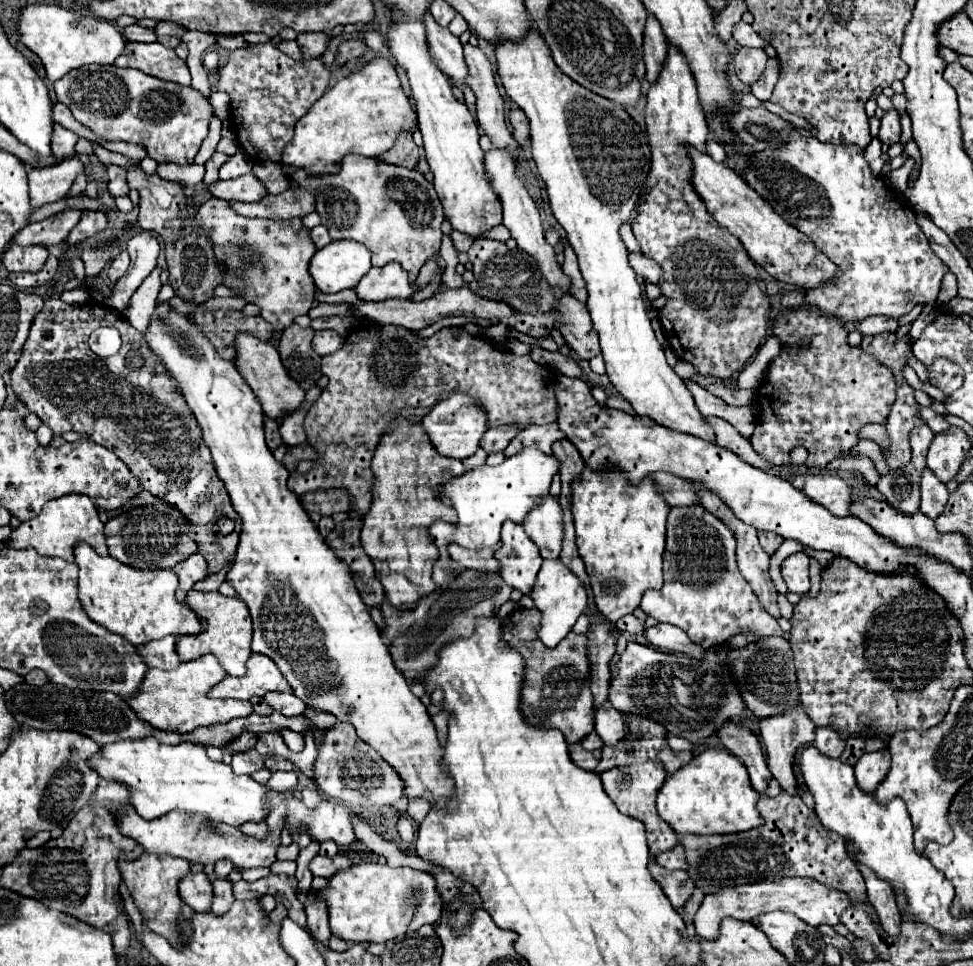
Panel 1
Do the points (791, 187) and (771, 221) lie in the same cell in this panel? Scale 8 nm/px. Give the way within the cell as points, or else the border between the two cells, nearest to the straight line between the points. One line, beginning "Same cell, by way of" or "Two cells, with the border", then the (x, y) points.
Two cells, with the border (756, 193), (762, 199), (765, 199), (770, 204), (770, 207), (786, 223), (793, 225), (798, 231)

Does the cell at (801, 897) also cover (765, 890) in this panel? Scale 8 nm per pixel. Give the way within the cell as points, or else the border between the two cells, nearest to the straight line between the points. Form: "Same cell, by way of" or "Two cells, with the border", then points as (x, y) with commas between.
Same cell, by way of (802, 893)

